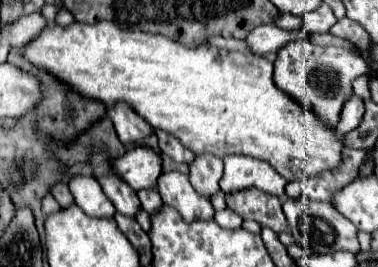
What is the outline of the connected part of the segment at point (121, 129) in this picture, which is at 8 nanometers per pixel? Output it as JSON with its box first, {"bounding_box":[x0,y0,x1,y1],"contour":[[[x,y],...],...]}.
{"bounding_box":[108,105,154,145],"contour":[[[116,105],[108,109],[108,117],[112,119],[116,133],[124,145],[130,145],[136,141],[140,143],[154,133],[154,129],[140,115],[136,115],[136,111],[132,111],[128,105]]]}

